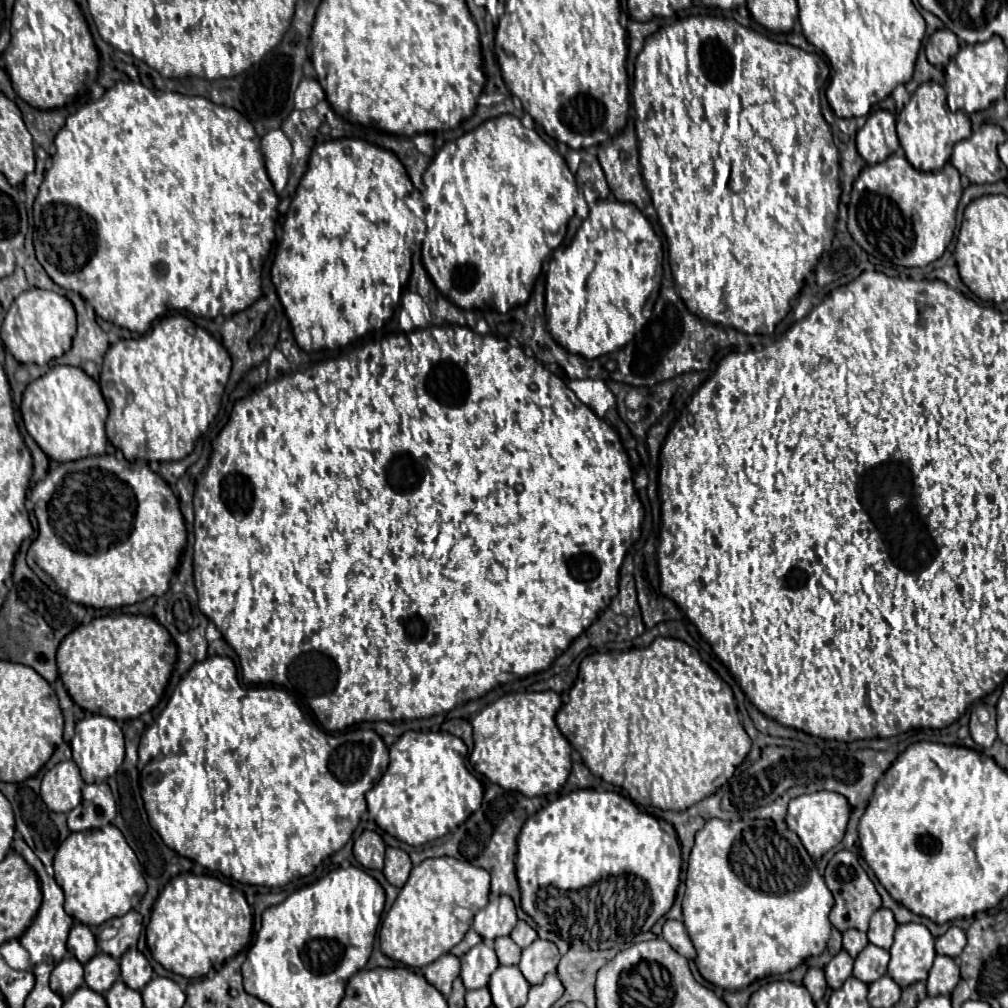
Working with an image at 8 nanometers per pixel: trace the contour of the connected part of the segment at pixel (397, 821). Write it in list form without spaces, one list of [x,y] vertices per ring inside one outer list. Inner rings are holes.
[[[406,731],[390,747],[390,765],[382,779],[366,793],[368,811],[380,829],[408,845],[424,845],[451,832],[480,807],[484,786],[466,769],[467,747],[458,737],[446,731]]]

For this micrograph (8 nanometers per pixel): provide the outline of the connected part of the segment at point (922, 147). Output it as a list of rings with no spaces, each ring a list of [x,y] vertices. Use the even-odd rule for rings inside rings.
[[[928,81],[922,83],[904,109],[898,113],[896,131],[900,145],[906,153],[906,159],[918,169],[918,171],[938,171],[942,169],[950,155],[954,143],[970,137],[970,119],[962,111],[950,111],[946,107],[946,91],[940,83]]]

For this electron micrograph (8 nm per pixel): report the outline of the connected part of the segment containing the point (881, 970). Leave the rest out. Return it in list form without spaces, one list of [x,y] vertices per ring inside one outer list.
[[[870,943],[862,949],[862,953],[854,961],[854,977],[864,983],[872,983],[886,973],[888,961],[890,961],[890,953]]]

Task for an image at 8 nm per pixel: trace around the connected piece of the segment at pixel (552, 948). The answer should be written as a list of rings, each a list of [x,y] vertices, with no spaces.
[[[536,939],[530,947],[522,949],[522,959],[518,967],[530,985],[538,985],[542,983],[546,973],[556,971],[558,961],[560,961],[558,947],[552,941]]]

